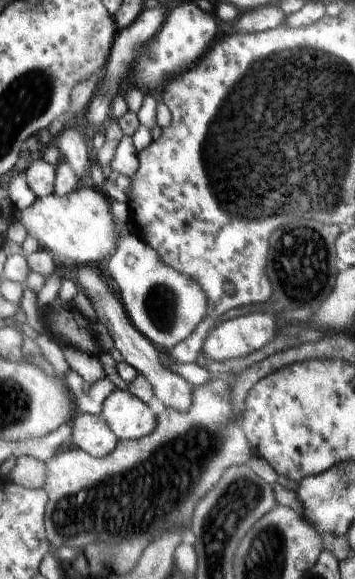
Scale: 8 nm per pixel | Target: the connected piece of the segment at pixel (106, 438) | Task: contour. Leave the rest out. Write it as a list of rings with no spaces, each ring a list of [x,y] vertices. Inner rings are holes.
[[[78,413],[71,423],[72,443],[92,457],[106,457],[117,446],[118,439],[102,415]]]

